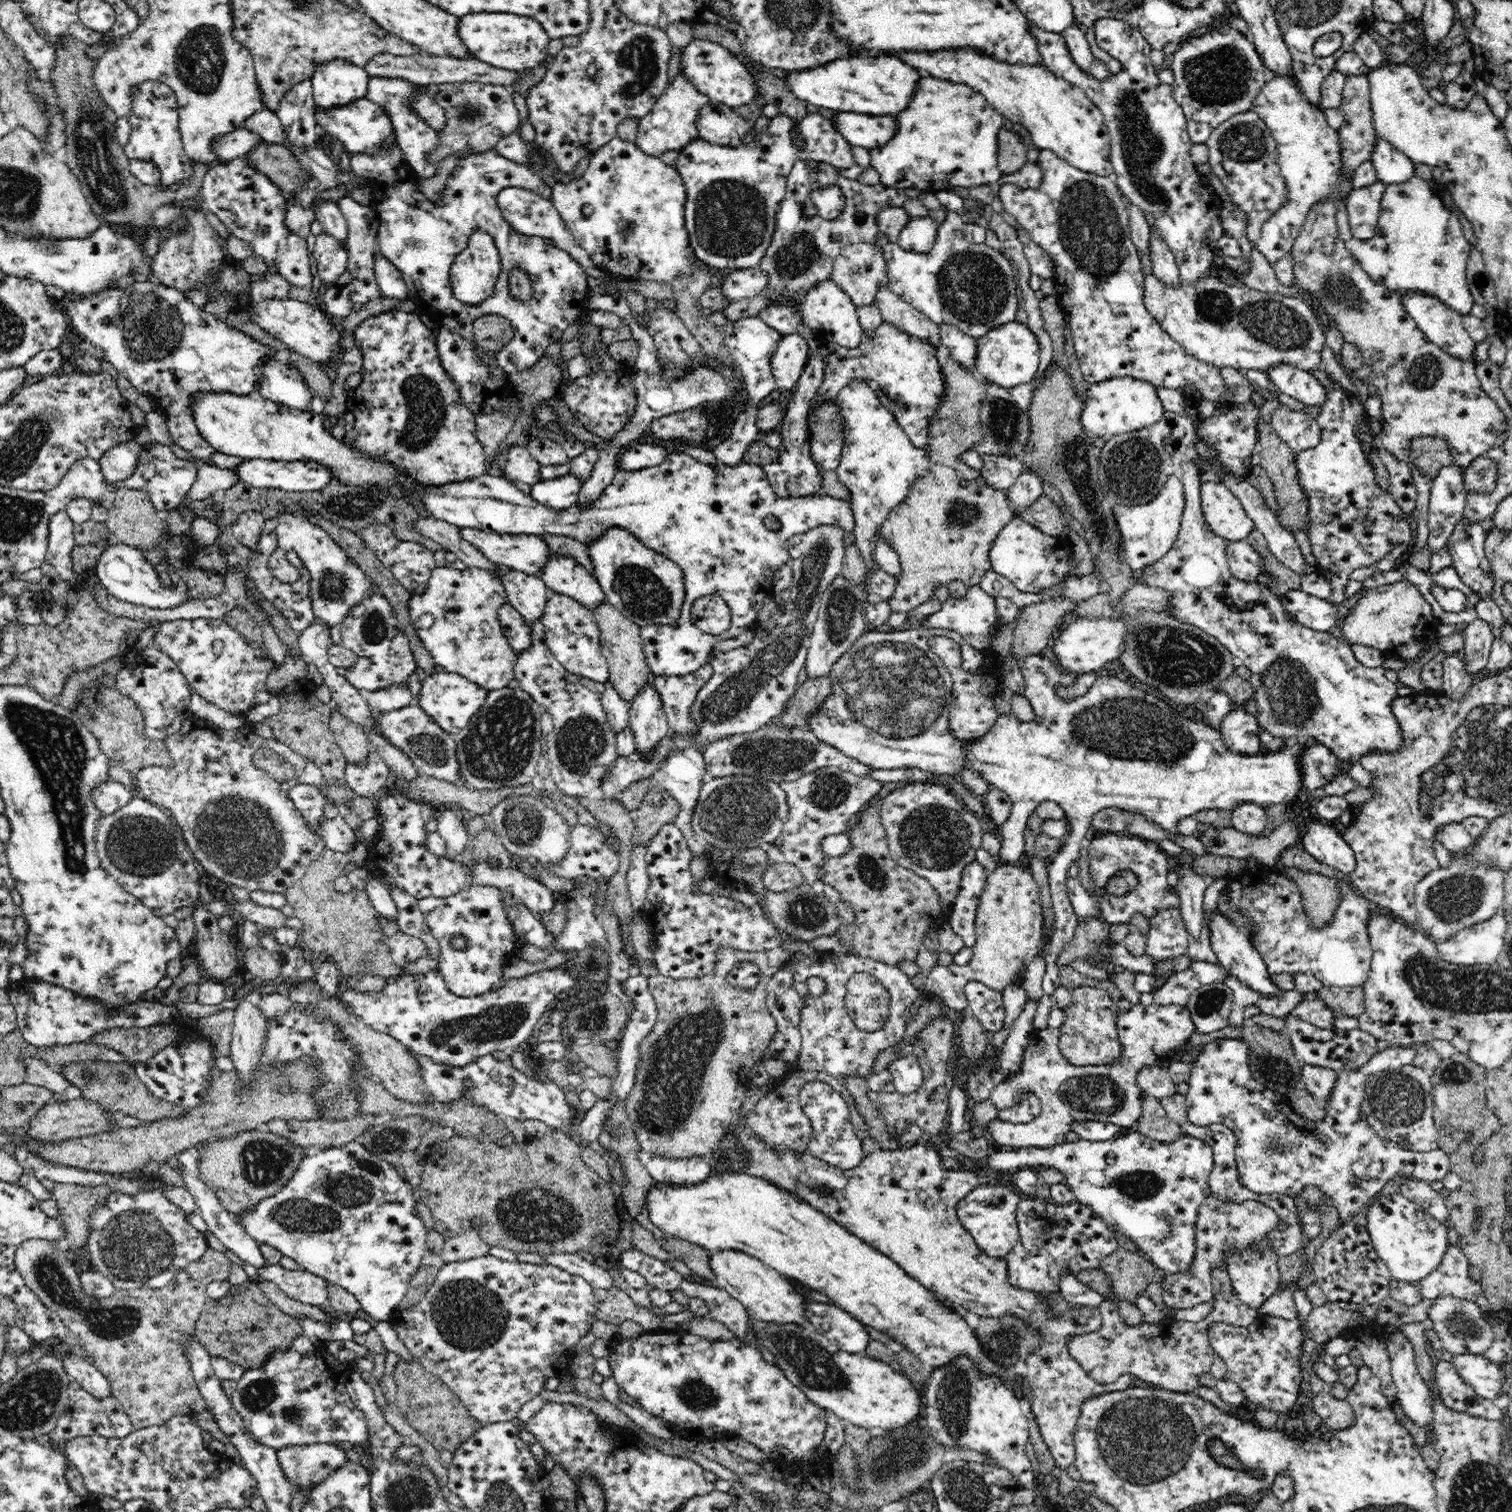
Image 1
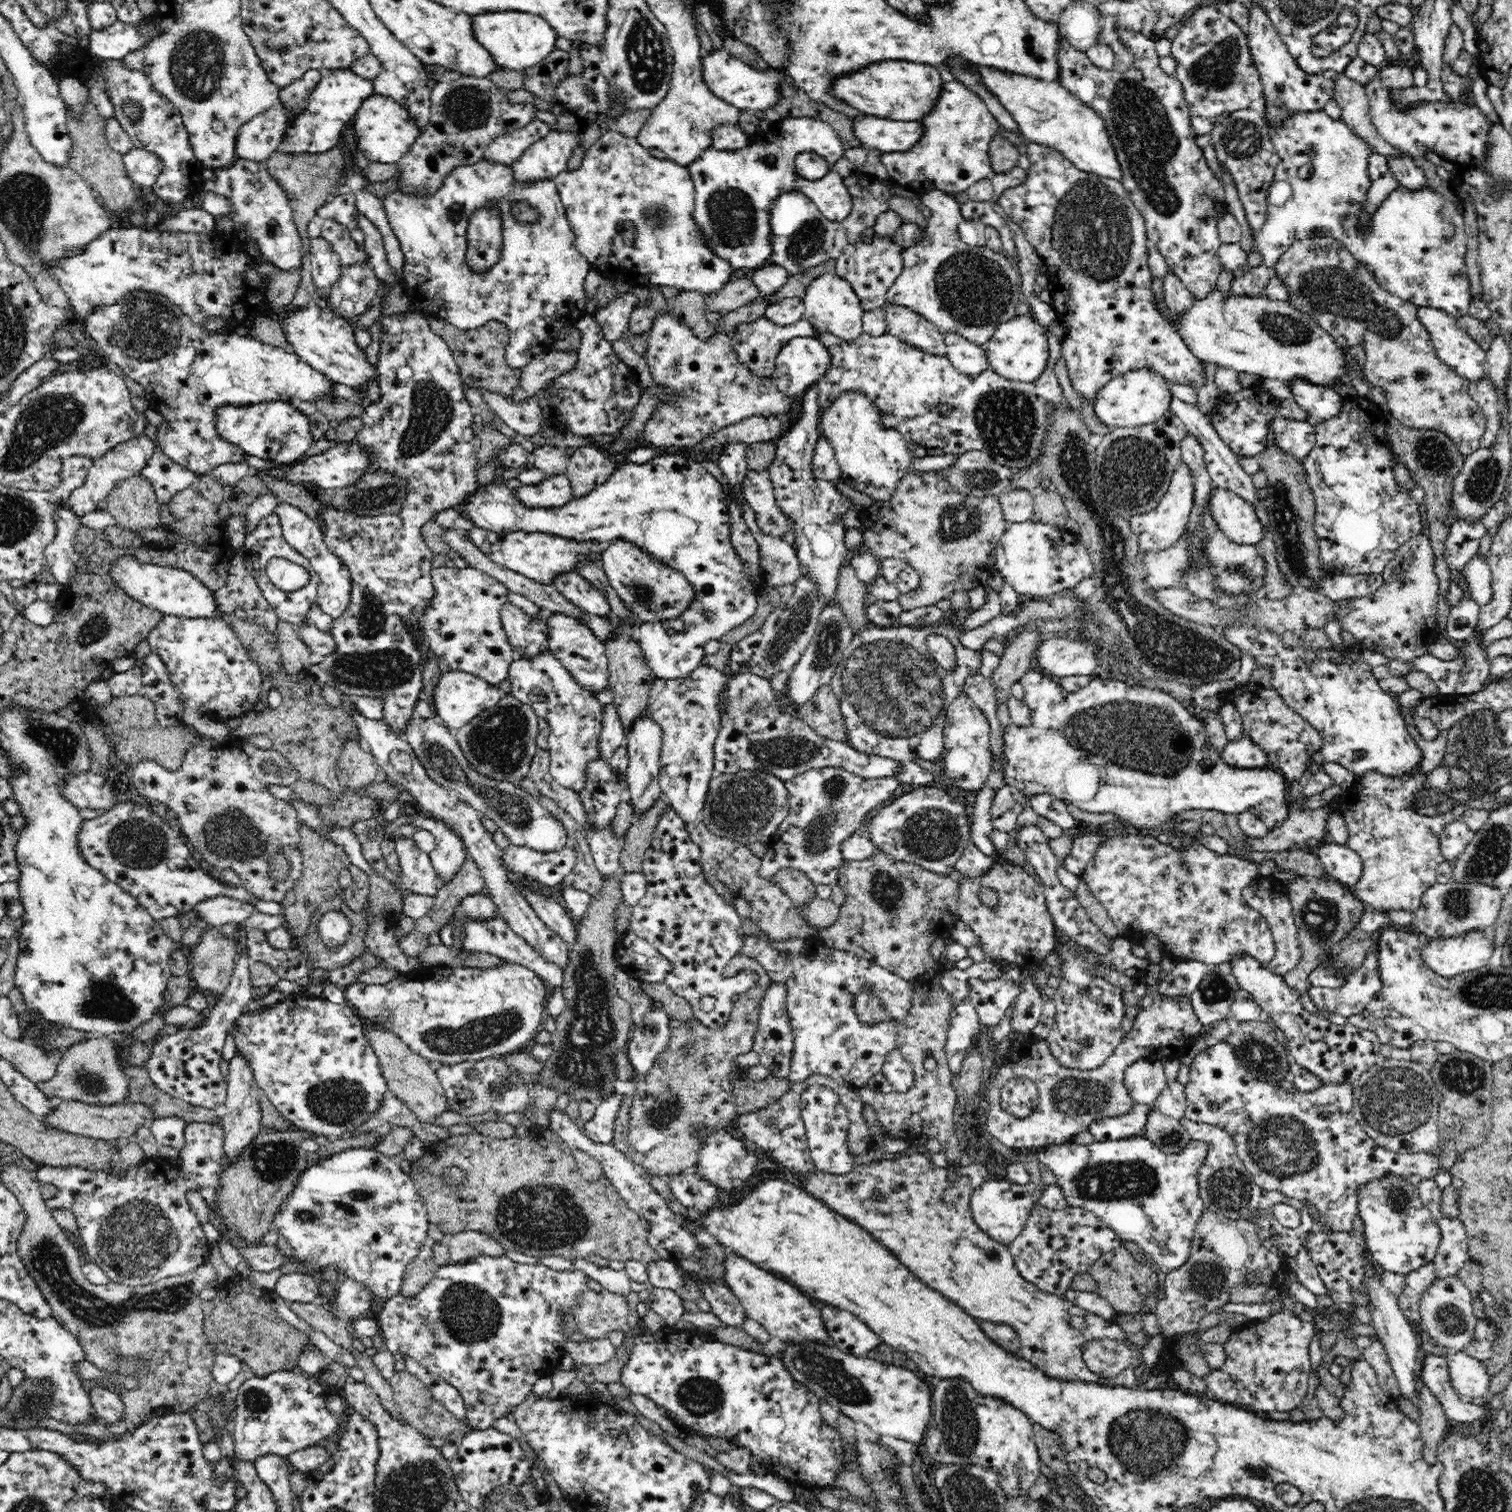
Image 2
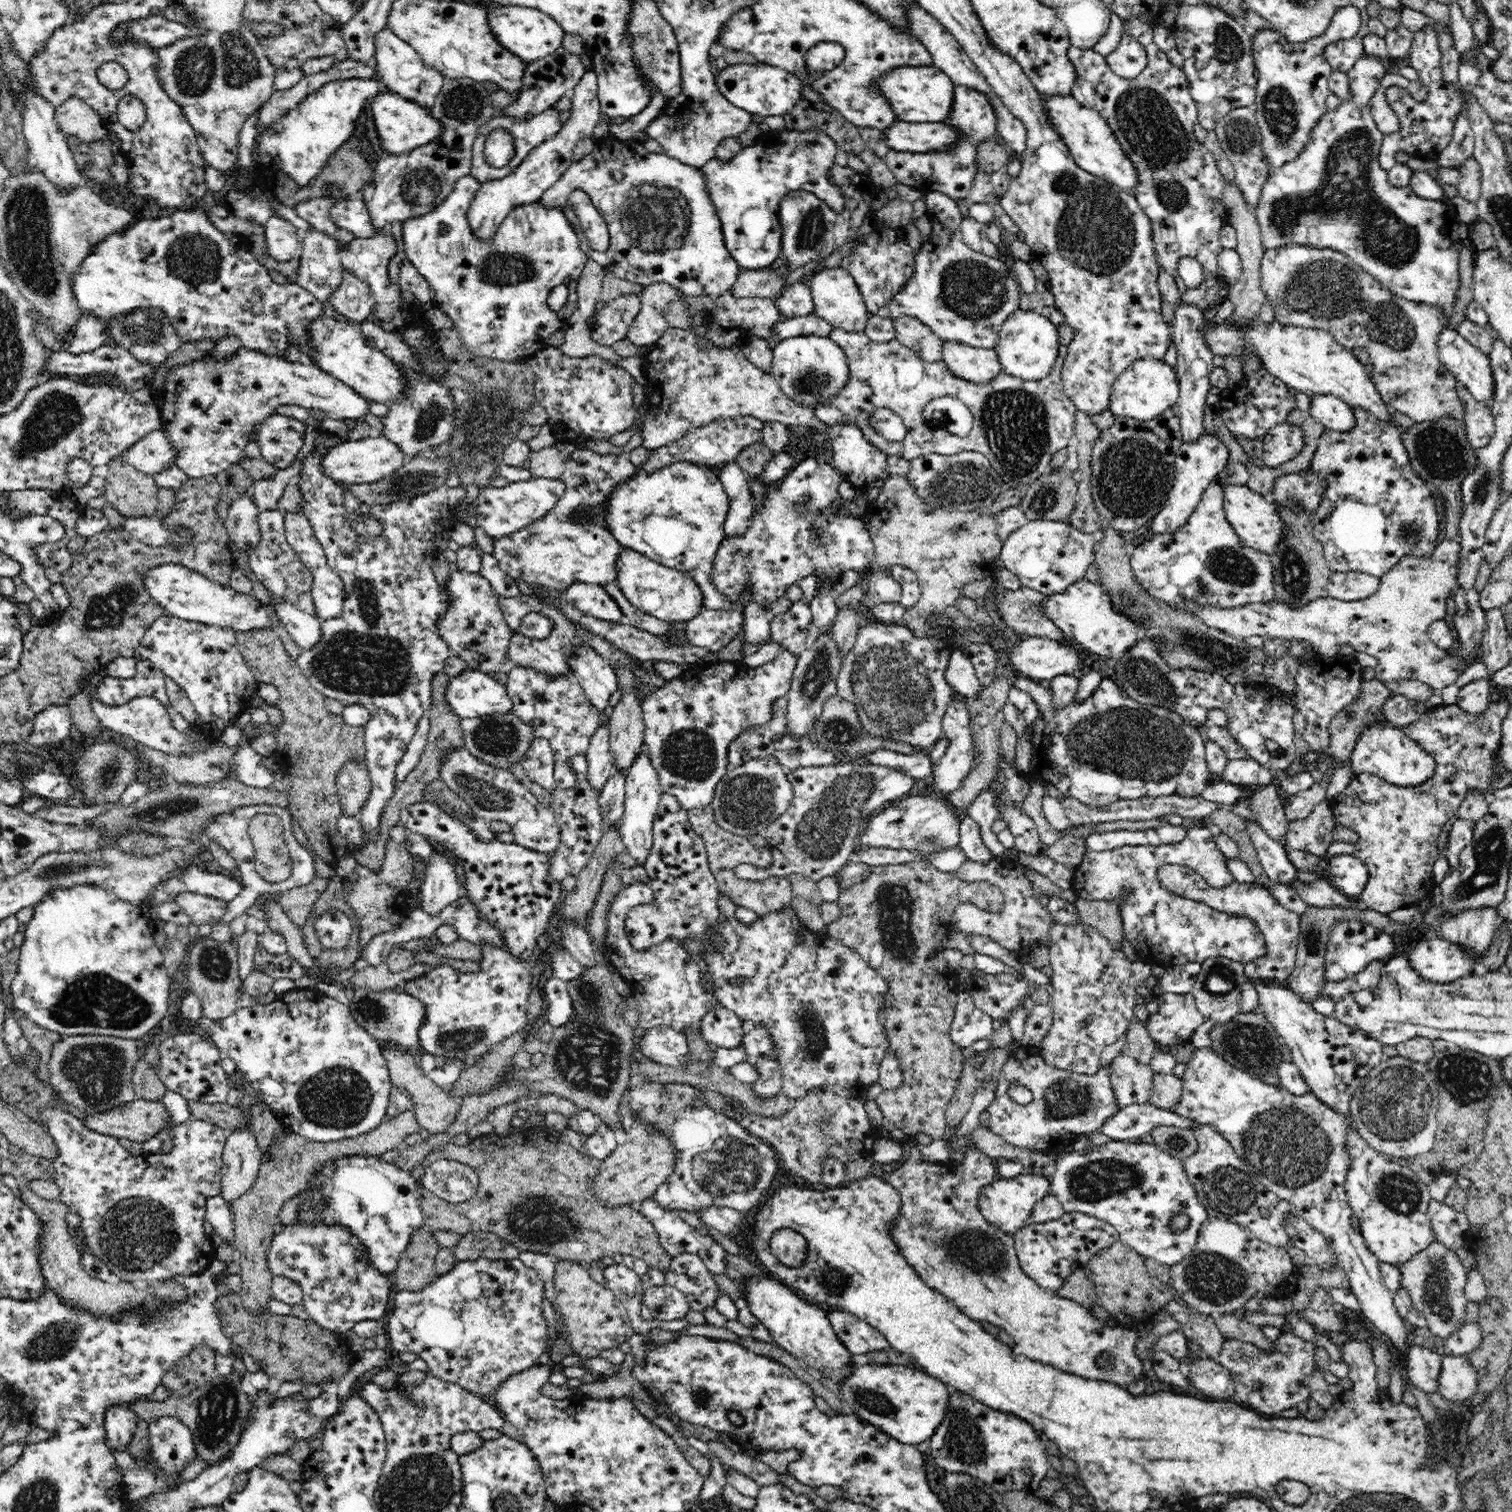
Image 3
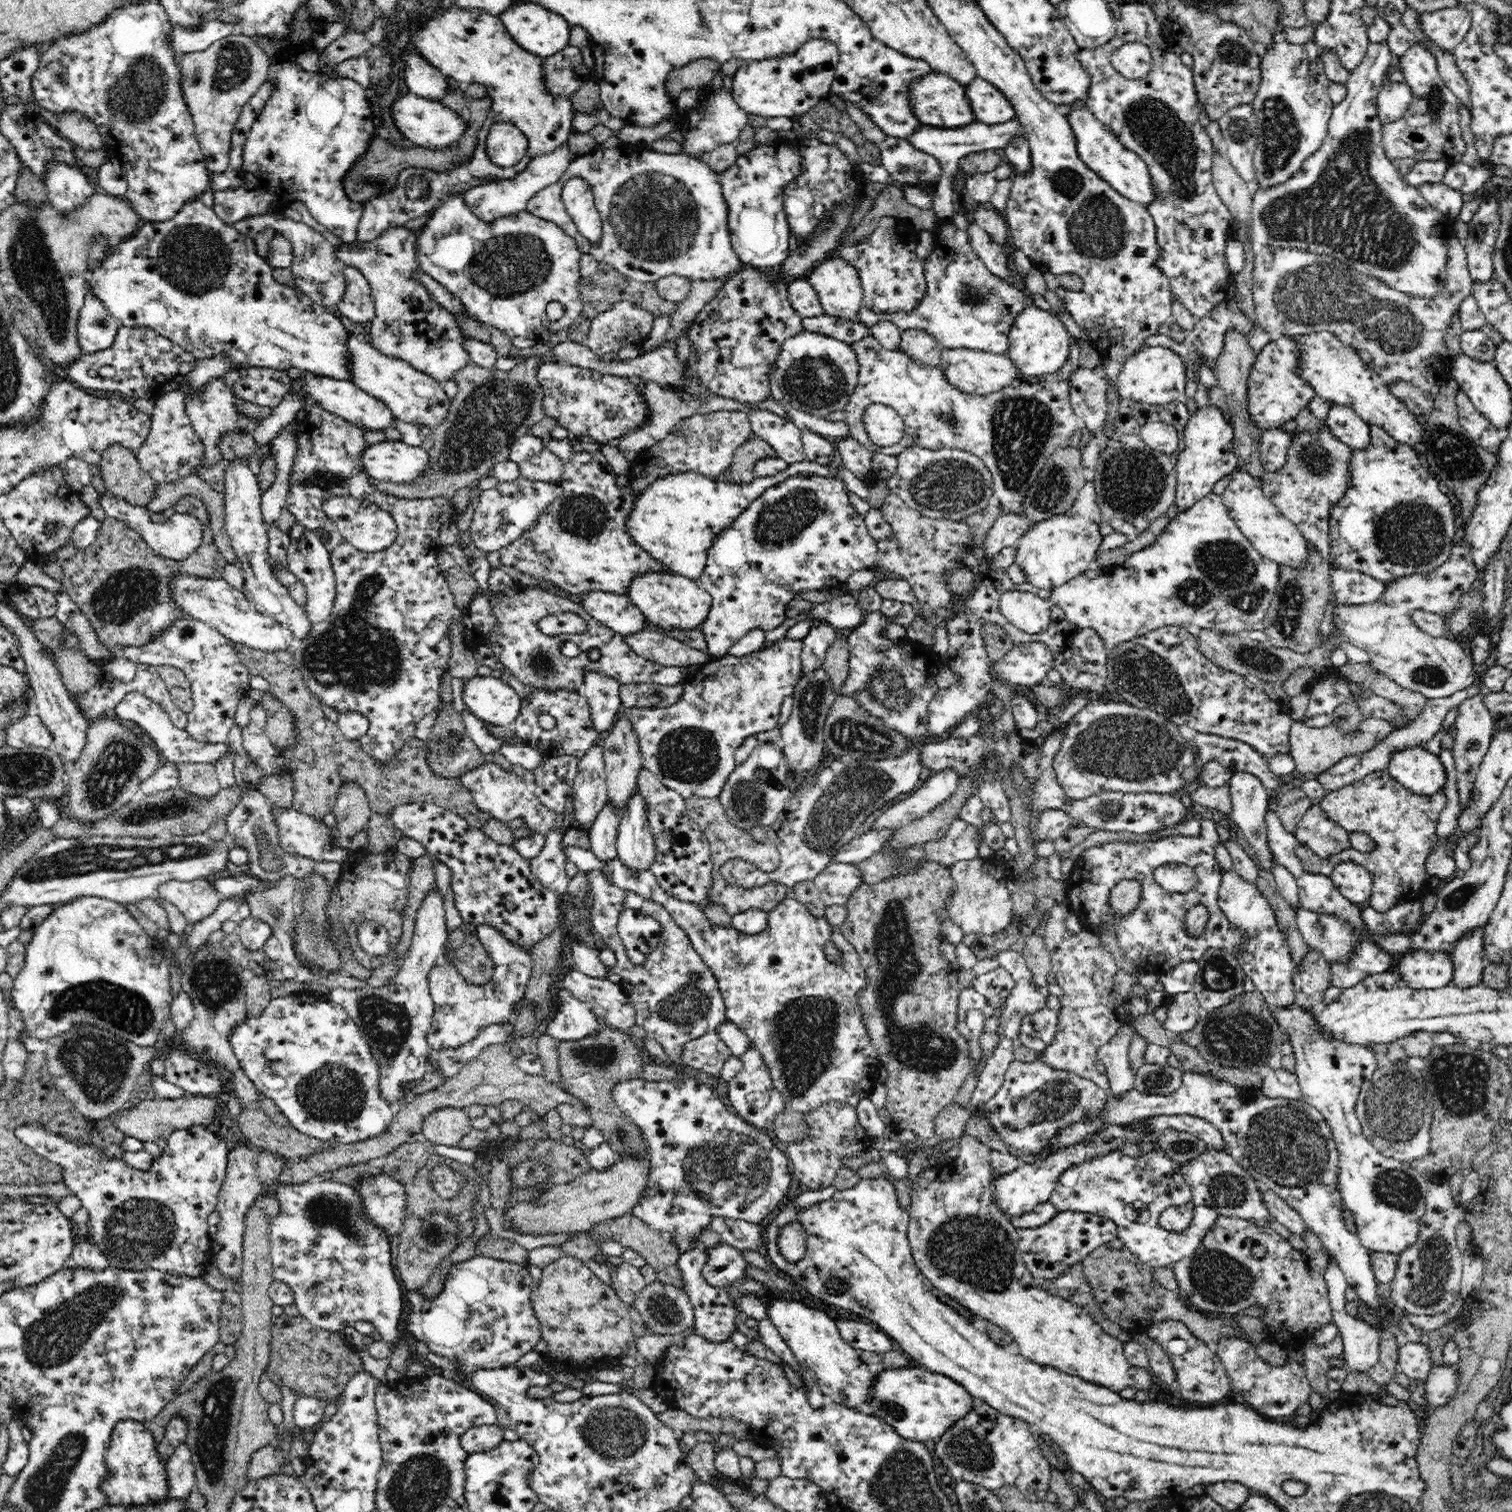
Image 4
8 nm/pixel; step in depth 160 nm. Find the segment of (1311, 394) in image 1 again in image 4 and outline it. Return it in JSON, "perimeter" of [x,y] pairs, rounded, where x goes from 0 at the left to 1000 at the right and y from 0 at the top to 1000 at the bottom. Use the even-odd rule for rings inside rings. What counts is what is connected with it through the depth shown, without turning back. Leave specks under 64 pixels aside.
{"perimeter":[[[880,267],[878,276],[875,278],[883,289],[894,297],[903,298],[907,295],[907,284],[894,269]]]}

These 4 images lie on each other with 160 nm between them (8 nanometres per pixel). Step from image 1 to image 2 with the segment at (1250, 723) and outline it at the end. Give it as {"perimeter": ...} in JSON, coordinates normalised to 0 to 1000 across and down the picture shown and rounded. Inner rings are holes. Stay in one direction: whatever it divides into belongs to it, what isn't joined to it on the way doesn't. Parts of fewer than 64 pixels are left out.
{"perimeter":[[[820,487],[815,491],[812,490],[808,498],[810,505],[820,509],[829,509],[830,508],[839,507],[838,499],[824,487]]]}

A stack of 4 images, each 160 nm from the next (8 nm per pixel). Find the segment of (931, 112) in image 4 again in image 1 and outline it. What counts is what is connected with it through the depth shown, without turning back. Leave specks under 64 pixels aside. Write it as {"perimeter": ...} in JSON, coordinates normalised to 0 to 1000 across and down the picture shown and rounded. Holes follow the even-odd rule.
{"perimeter":[[[562,37],[538,45],[521,47],[518,54],[529,65],[538,70],[572,76],[593,77],[597,75],[603,66],[603,61],[608,57],[611,49],[599,40],[591,37]]]}

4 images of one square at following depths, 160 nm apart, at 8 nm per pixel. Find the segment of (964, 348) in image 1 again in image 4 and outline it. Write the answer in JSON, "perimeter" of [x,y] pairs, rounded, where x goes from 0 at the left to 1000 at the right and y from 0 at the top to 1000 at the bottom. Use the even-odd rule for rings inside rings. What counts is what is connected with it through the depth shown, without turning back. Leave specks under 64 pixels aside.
{"perimeter":[[[634,230],[623,231],[621,242],[624,245],[625,250],[630,255],[632,256],[632,258],[642,261],[653,261],[660,259],[666,256],[669,251],[675,247],[673,241],[666,234]]]}

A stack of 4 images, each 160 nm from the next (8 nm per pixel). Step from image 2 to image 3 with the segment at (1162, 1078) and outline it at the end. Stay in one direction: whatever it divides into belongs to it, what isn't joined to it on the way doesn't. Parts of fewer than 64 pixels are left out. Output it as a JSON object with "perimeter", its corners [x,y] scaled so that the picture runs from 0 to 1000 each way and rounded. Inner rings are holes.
{"perimeter":[[[743,695],[734,704],[735,721],[740,734],[749,730],[758,730],[761,728],[762,716],[764,708],[745,698]]]}

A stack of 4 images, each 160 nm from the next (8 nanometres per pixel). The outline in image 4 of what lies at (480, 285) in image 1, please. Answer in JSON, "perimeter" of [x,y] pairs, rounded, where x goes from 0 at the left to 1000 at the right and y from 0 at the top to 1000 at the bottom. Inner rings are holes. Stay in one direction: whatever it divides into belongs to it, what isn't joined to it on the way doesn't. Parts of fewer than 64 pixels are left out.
{"perimeter":[[[370,97],[364,103],[356,103],[349,108],[347,114],[338,118],[329,118],[320,122],[311,124],[306,130],[308,137],[317,144],[317,146],[325,147],[336,142],[341,142],[347,139],[349,132],[351,132],[358,125],[367,122],[374,114],[378,108],[378,102],[376,98]]]}

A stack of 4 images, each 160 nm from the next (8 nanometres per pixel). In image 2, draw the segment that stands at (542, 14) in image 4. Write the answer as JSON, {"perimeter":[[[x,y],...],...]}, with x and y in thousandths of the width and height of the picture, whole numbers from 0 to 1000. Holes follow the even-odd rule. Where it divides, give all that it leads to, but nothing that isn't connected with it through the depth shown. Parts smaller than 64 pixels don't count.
{"perimeter":[[[325,8],[313,12],[313,23],[325,37],[331,45],[345,47],[356,42],[368,32],[368,21],[358,11],[351,8]]]}

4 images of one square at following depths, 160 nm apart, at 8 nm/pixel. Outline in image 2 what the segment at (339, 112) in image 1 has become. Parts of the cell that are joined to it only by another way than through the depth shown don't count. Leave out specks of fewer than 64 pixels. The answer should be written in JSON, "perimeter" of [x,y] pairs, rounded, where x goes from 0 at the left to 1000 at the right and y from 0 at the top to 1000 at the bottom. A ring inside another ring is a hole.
{"perimeter":[[[247,62],[243,65],[234,76],[234,88],[237,92],[237,99],[245,108],[259,108],[265,106],[278,89],[274,77],[262,66]]]}

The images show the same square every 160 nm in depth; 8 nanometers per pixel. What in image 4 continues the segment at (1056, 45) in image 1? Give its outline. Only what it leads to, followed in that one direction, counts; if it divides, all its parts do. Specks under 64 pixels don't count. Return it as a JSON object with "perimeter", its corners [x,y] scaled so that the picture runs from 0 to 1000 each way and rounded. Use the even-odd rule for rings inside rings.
{"perimeter":[[[756,1],[741,3],[741,11],[739,15],[738,22],[729,31],[714,32],[713,39],[722,50],[722,56],[718,65],[719,71],[726,79],[731,83],[746,100],[754,103],[761,112],[761,119],[764,122],[767,131],[758,137],[764,146],[767,171],[766,176],[772,183],[775,196],[780,200],[790,210],[795,211],[801,208],[807,200],[817,197],[816,185],[810,172],[812,159],[817,157],[817,148],[812,136],[806,131],[802,119],[802,95],[794,83],[795,70],[790,59],[789,46],[772,32],[767,24],[768,17],[765,14],[762,5]],[[745,28],[757,28],[762,35],[762,45],[758,50],[750,53],[743,51],[735,42],[735,36]]]}

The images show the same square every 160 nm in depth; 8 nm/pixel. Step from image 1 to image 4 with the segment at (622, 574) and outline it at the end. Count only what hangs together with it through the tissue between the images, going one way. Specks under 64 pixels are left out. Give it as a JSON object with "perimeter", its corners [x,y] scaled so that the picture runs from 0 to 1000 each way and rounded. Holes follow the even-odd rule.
{"perimeter":[[[425,380],[417,386],[415,394],[429,411],[435,413],[440,417],[459,417],[468,411],[472,396],[461,384],[449,380]]]}

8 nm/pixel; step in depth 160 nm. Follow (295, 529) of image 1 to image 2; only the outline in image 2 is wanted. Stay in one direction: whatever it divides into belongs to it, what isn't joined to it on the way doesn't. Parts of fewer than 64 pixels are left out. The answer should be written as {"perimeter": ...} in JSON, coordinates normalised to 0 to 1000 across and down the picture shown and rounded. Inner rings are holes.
{"perimeter":[[[185,332],[181,340],[184,341],[188,357],[195,362],[201,369],[203,369],[206,376],[210,379],[210,397],[212,403],[220,410],[225,409],[230,403],[231,398],[231,390],[233,389],[233,383],[231,382],[230,376],[228,371],[217,363],[214,359],[214,353],[211,345],[203,341],[200,337],[190,333]]]}

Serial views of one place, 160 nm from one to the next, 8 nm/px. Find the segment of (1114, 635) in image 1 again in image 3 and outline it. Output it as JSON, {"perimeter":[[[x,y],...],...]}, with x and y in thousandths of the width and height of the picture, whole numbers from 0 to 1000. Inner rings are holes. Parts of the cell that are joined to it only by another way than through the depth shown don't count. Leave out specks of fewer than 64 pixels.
{"perimeter":[[[679,421],[667,433],[673,448],[693,452],[702,446],[709,446],[716,442],[710,425],[702,426],[698,423]]]}

